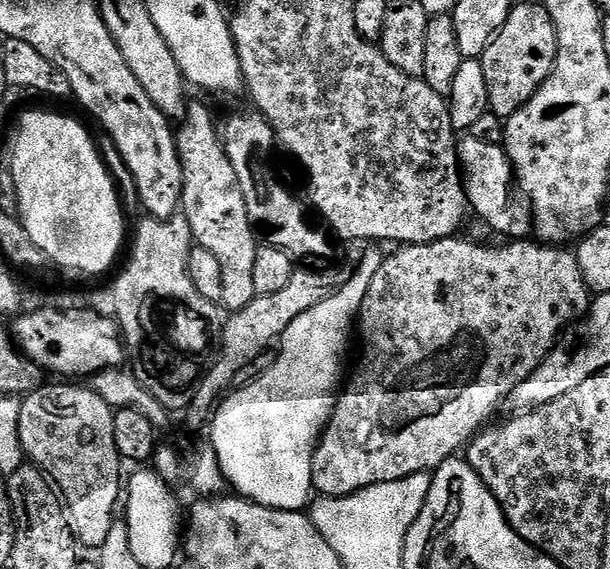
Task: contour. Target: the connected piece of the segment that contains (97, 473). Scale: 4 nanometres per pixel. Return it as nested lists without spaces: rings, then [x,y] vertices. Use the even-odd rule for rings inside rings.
[[[52,381],[47,385],[41,385],[34,391],[29,391],[27,395],[23,396],[21,405],[21,417],[18,420],[18,437],[21,441],[21,449],[24,451],[24,458],[31,463],[33,467],[40,468],[45,475],[52,481],[52,486],[56,488],[67,512],[68,522],[72,525],[72,532],[76,534],[76,542],[81,548],[92,547],[92,549],[99,549],[106,541],[107,534],[110,533],[110,525],[112,520],[117,516],[116,502],[118,504],[122,499],[122,477],[120,481],[120,466],[122,460],[118,453],[118,445],[114,445],[114,408],[102,399],[97,391],[93,391],[91,386],[84,385],[79,387],[79,382],[76,381]]]

